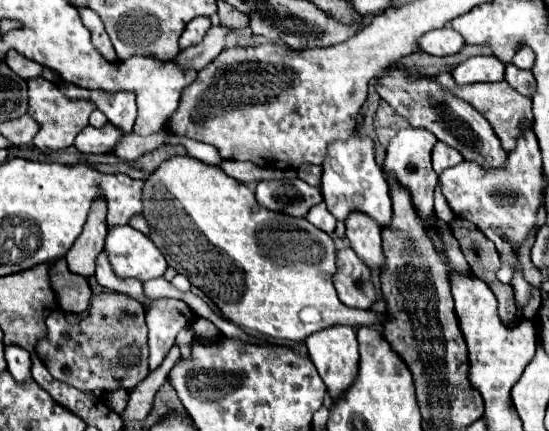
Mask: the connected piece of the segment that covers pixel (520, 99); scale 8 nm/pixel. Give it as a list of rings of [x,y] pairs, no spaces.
[[[441,72],[435,76],[435,80],[449,88],[455,96],[459,96],[461,100],[469,102],[479,114],[485,116],[485,120],[491,124],[493,132],[497,134],[497,138],[501,140],[501,148],[511,154],[517,146],[517,138],[523,132],[523,126],[529,126],[533,122],[533,112],[531,112],[531,98],[529,96],[521,96],[519,92],[515,92],[513,88],[509,88],[509,84],[505,82],[493,82],[493,84],[467,84],[465,88],[457,88],[457,84],[453,84],[453,78],[449,72]]]

